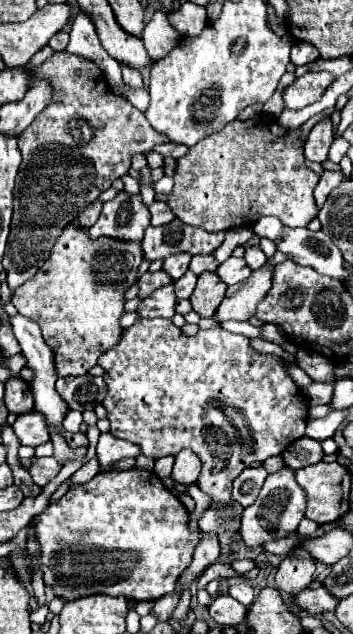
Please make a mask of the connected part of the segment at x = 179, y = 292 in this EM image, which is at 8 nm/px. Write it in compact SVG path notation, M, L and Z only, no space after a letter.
M188 270L180 280L176 280L176 282L174 282L176 298L190 298L190 294L192 294L194 286L196 286L196 274Z

